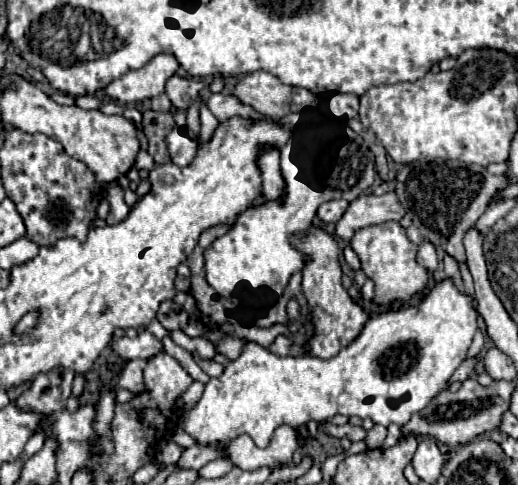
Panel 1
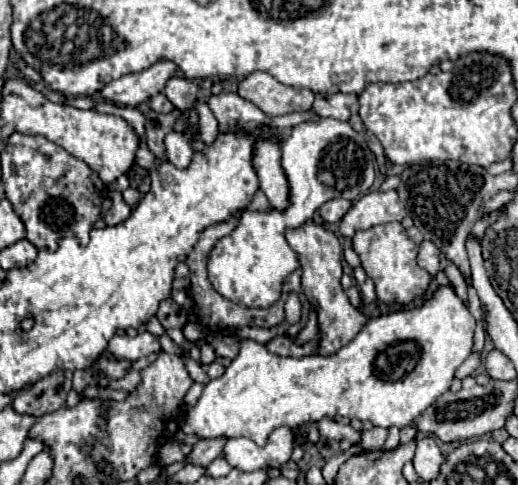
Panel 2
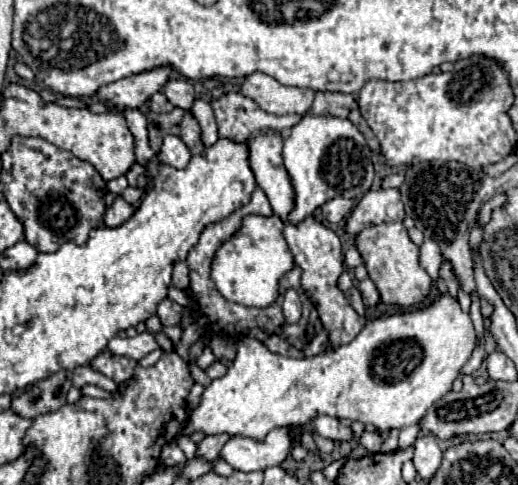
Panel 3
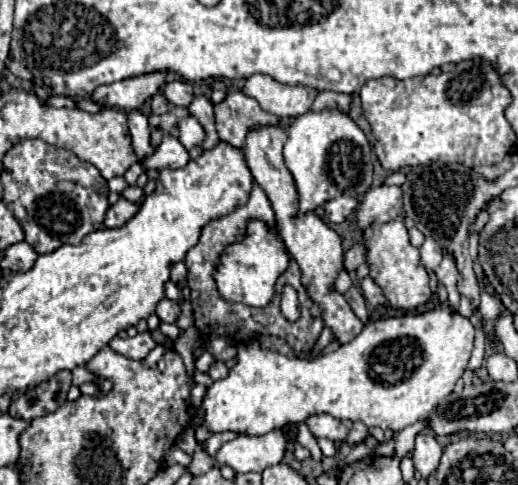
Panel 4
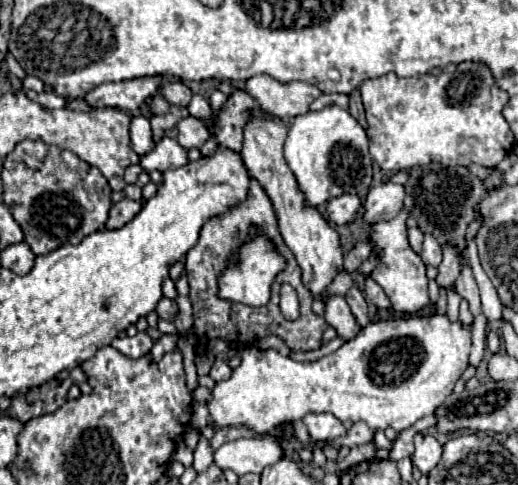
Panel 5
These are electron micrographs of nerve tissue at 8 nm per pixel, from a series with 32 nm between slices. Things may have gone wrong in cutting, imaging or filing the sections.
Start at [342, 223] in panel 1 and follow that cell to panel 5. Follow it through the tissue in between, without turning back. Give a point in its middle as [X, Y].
[385, 203]

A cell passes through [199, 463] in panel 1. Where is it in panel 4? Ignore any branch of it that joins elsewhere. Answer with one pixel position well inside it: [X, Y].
[211, 446]

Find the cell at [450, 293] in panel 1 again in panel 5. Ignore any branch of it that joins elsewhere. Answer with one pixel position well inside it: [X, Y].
[394, 372]

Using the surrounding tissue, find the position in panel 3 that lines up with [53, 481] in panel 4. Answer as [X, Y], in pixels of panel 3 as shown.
[53, 481]

